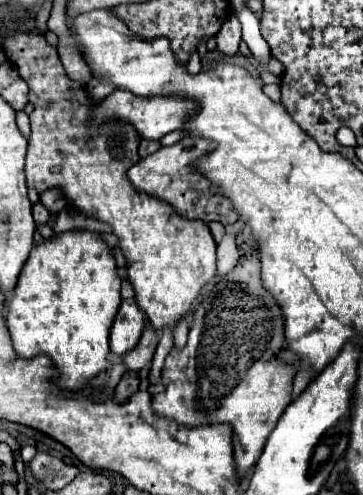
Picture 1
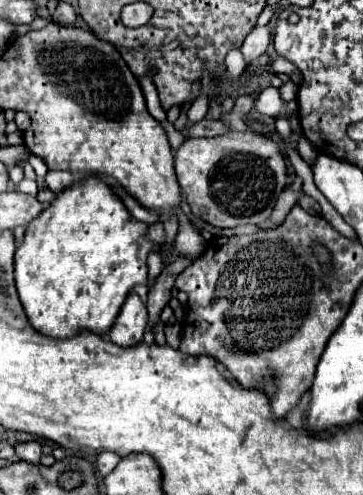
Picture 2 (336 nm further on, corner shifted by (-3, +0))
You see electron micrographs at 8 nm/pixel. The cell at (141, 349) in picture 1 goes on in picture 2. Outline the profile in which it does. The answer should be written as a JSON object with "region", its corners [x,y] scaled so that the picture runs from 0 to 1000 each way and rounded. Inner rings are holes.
{"region":[[[488,521],[477,525],[471,533],[460,533],[433,570],[421,574],[421,582],[410,586],[410,602],[405,602],[405,626],[410,626],[410,663],[421,663],[433,651],[438,651],[438,638],[444,638],[444,626],[455,622],[455,614],[466,610],[471,602],[471,582],[482,574],[482,562],[488,554],[499,554],[510,545],[510,537],[526,533],[526,525],[504,525],[504,521]]]}

